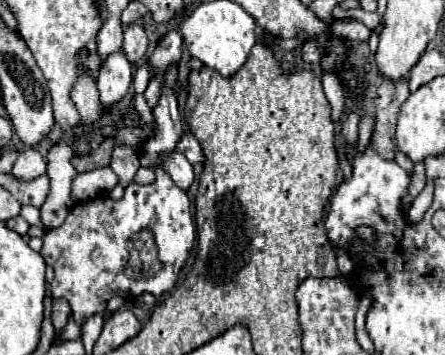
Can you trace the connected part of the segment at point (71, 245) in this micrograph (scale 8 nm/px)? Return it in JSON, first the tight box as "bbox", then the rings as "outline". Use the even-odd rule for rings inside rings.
{"bbox":[42,67,194,325],"outline":[[[170,67],[164,81],[164,91],[154,107],[156,117],[156,137],[146,141],[142,147],[140,161],[144,167],[156,173],[156,181],[150,185],[138,185],[132,182],[124,191],[124,197],[114,201],[110,197],[100,197],[94,201],[76,203],[64,225],[58,229],[50,229],[44,235],[42,257],[54,269],[54,281],[50,283],[52,295],[68,299],[72,307],[72,317],[78,325],[84,325],[88,315],[100,315],[106,309],[108,299],[120,295],[124,299],[138,297],[142,293],[152,293],[154,297],[164,295],[174,287],[184,263],[190,257],[194,245],[194,221],[190,215],[190,201],[182,189],[176,187],[172,177],[162,169],[162,163],[168,153],[176,149],[176,143],[182,135],[182,115],[178,109],[176,95],[172,87],[178,83],[176,67]],[[148,227],[154,231],[154,239],[158,245],[158,259],[164,263],[162,271],[152,279],[130,279],[124,273],[124,265],[130,257],[132,241],[130,235]]]}

